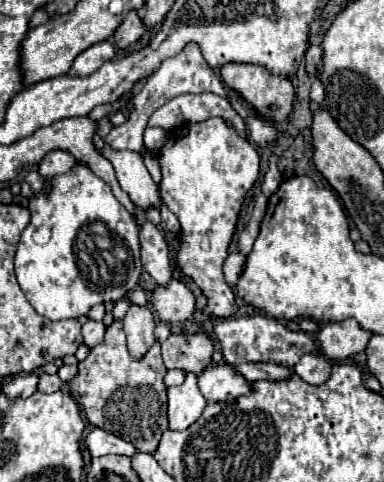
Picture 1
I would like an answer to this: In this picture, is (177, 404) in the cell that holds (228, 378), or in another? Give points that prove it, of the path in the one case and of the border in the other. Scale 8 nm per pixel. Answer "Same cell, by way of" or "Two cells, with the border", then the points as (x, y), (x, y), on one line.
Two cells, with the border (197, 376), (198, 387), (200, 388), (202, 395), (204, 395), (204, 397), (207, 399), (208, 403)

